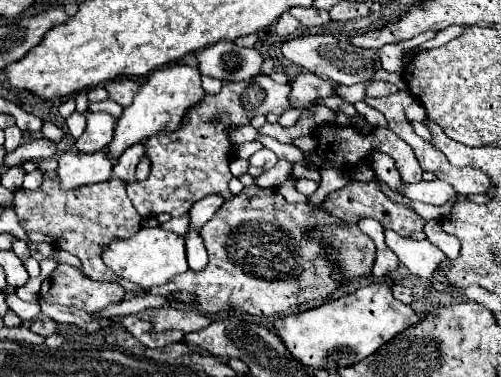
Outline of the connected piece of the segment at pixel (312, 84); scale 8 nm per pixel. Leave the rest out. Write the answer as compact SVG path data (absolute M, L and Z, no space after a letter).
M301 73L291 81L289 103L295 109L305 109L317 97L331 97L333 93L335 93L335 87L331 81L315 77L313 73Z

